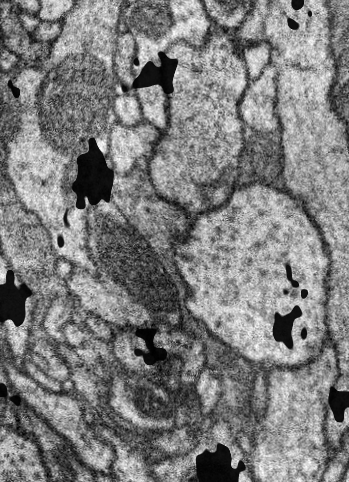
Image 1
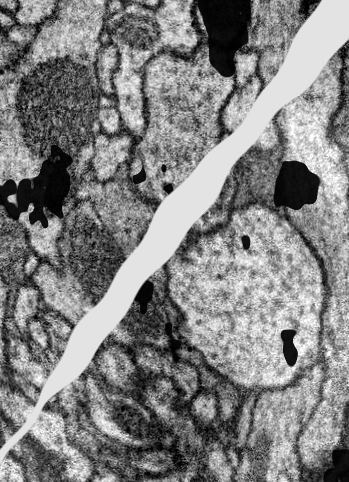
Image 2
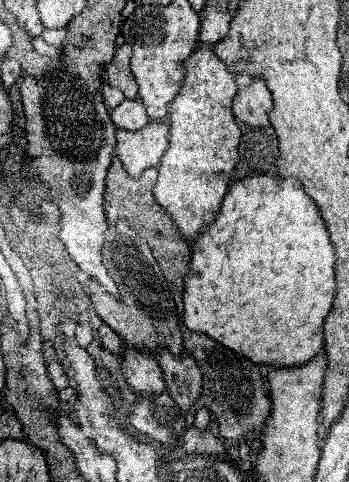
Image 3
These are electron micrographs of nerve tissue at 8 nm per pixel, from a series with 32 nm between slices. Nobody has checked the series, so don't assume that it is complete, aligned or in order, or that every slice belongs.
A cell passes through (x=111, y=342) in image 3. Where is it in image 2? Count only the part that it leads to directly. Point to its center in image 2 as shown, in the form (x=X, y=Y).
(x=61, y=327)

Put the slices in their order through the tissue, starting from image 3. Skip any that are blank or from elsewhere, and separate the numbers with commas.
3, 1, 2

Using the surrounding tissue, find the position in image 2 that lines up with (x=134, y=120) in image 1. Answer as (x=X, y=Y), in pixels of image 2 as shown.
(x=116, y=127)

